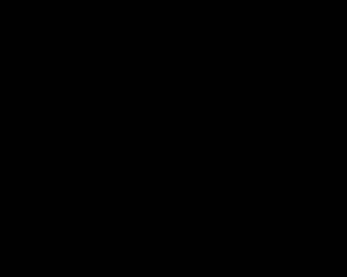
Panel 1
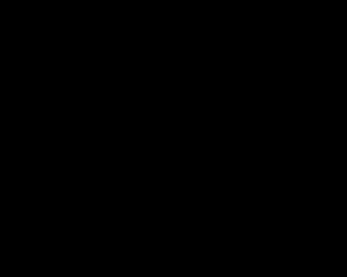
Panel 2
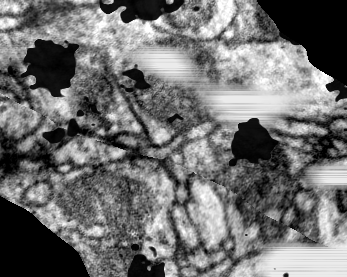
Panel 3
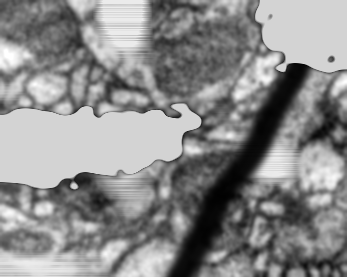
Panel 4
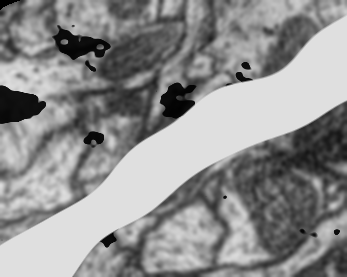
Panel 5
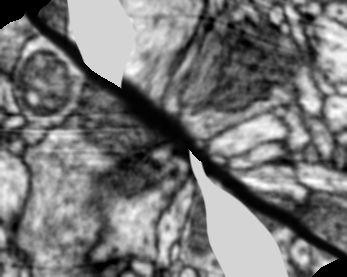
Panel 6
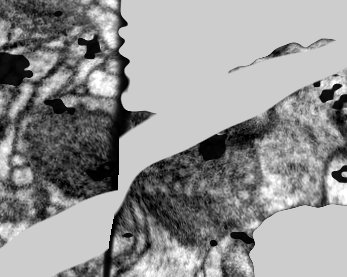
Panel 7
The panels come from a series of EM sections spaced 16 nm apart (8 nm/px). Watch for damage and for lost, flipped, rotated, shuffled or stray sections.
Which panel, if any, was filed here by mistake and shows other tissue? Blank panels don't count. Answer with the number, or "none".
5

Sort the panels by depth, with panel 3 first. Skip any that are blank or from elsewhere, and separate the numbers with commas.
3, 4, 6, 7

